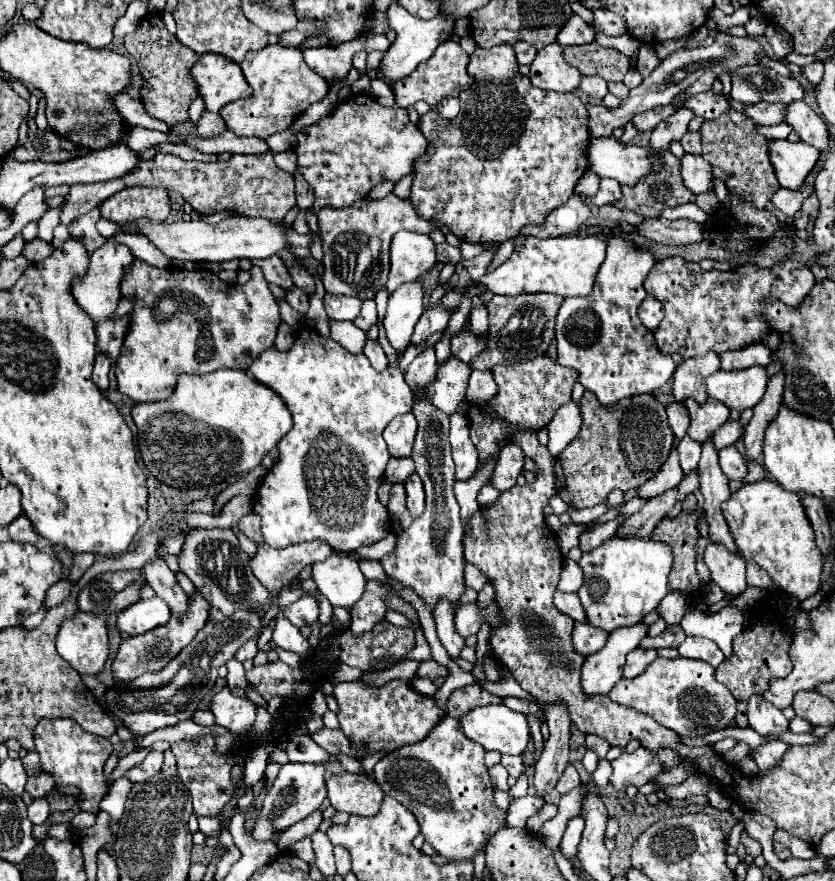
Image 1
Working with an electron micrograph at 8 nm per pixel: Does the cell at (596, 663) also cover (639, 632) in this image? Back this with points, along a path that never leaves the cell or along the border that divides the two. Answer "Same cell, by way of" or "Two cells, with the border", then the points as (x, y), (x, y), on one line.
Same cell, by way of (616, 646)

